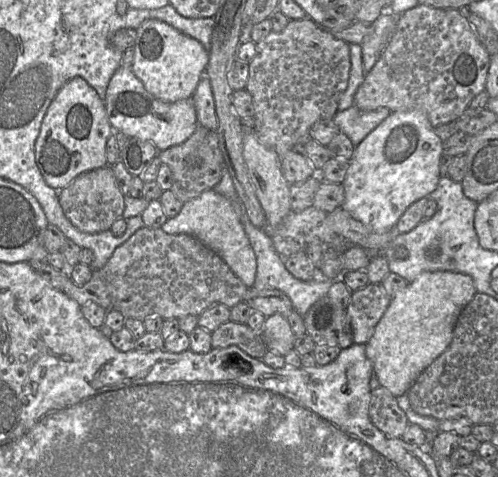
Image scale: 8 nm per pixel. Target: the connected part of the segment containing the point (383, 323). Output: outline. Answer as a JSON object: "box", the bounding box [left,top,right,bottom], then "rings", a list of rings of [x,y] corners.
{"box":[365,271,476,397],"rings":[[[437,271],[421,273],[404,290],[393,296],[373,336],[365,345],[366,356],[373,364],[376,382],[395,397],[405,395],[420,374],[449,347],[458,317],[476,293],[474,281],[469,275]]]}

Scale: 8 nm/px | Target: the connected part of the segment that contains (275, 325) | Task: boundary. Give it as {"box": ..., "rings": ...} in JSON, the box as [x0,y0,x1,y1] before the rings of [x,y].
{"box":[262,314,296,356],"rings":[[[274,314],[266,318],[262,330],[268,351],[285,356],[294,349],[296,337],[287,317]]]}

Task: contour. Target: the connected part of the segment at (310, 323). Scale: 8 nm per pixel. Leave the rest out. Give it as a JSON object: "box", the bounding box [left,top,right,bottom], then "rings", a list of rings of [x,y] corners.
{"box":[304,295,354,349],"rings":[[[327,295],[311,306],[304,322],[306,333],[316,345],[336,345],[341,349],[354,345],[345,306]]]}

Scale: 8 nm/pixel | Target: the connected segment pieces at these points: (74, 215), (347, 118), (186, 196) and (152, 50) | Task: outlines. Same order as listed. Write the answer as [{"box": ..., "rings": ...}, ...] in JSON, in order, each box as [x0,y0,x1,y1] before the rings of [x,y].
[{"box":[57,166,125,234],"rings":[[[104,166],[84,172],[77,176],[68,186],[57,191],[64,215],[74,227],[82,232],[95,234],[110,230],[113,223],[122,218],[125,209],[125,195],[122,194],[111,167]]]},{"box":[332,105,391,146],"rings":[[[353,105],[347,110],[337,111],[332,119],[340,132],[344,133],[354,146],[357,146],[390,113],[391,111],[387,108],[361,111]]]},{"box":[158,126,225,203],"rings":[[[198,126],[195,133],[185,142],[172,146],[158,153],[159,159],[167,164],[172,172],[171,192],[183,203],[198,197],[221,181],[225,165],[220,149],[220,134],[203,126]]]},{"box":[131,19,208,103],"rings":[[[159,19],[145,20],[136,31],[131,70],[145,89],[170,103],[191,98],[208,64],[208,50],[198,40]]]}]

